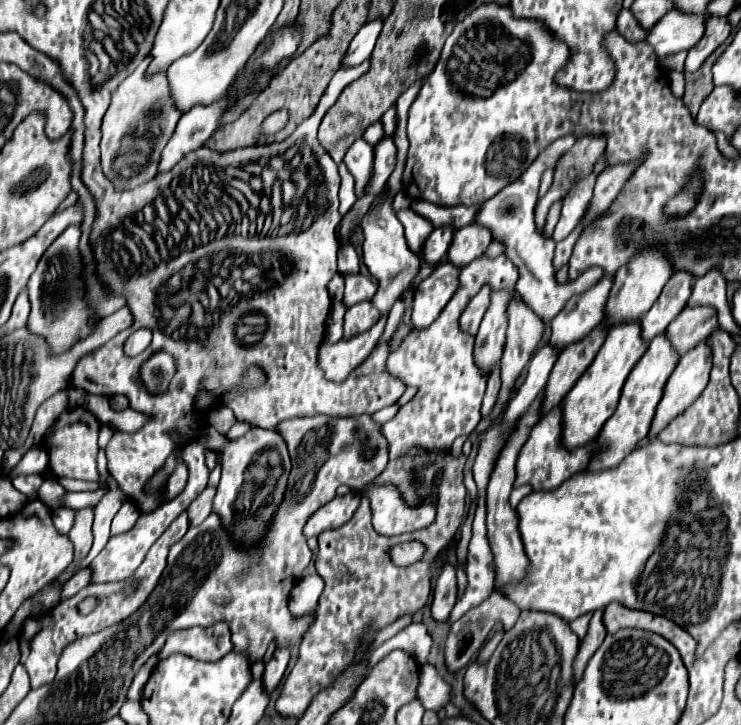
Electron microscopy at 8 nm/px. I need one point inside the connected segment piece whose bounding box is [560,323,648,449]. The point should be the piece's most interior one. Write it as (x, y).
(592, 400)

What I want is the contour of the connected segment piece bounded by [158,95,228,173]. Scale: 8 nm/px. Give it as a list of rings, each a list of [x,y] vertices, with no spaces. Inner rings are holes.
[[[224,95],[220,101],[208,107],[198,105],[190,109],[184,117],[180,117],[172,139],[162,151],[158,173],[170,171],[184,155],[204,145],[204,141],[218,129],[218,119],[220,119],[222,109],[226,107],[226,101],[228,101],[228,95]]]

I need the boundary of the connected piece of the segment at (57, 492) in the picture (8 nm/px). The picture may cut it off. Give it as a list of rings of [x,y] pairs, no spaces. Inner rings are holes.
[[[45,479],[38,490],[41,501],[46,504],[52,502],[61,504],[66,492],[67,491],[59,483],[53,482],[53,480],[50,479]]]

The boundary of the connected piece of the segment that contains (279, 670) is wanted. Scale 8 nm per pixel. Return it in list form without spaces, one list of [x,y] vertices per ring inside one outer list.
[[[276,649],[274,657],[266,663],[262,675],[262,689],[266,689],[266,695],[272,695],[272,691],[278,687],[288,661],[290,661],[290,649]]]

